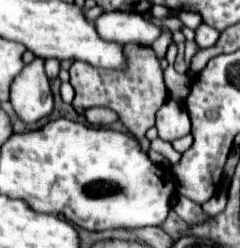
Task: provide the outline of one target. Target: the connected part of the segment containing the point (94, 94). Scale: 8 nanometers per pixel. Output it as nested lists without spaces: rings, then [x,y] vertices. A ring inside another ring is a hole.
[[[127,44],[127,54],[129,54],[129,68],[125,72],[97,70],[85,62],[73,62],[69,68],[71,84],[75,88],[73,106],[75,108],[105,106],[105,108],[115,110],[119,120],[141,142],[141,150],[148,153],[150,141],[145,138],[145,132],[155,124],[155,112],[167,100],[167,88],[163,82],[163,70],[155,54],[151,54],[151,50],[137,44]]]

